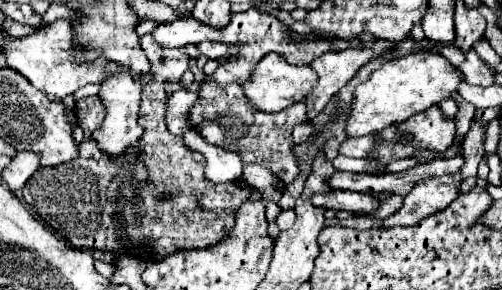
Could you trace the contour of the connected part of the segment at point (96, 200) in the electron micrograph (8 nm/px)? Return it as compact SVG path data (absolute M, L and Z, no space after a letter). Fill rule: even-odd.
M152 34L142 36L142 48L150 60L152 80L144 86L142 92L142 104L140 104L140 126L144 126L144 136L140 140L142 146L142 162L150 170L150 180L146 190L142 192L138 202L132 202L132 188L130 188L130 172L132 164L124 158L110 158L108 154L100 152L94 140L90 138L92 132L102 124L104 120L104 106L98 96L84 98L76 102L76 118L78 126L84 130L86 140L80 144L80 156L70 164L60 164L54 168L40 168L30 176L26 186L22 188L22 198L26 204L34 208L34 212L40 216L40 220L60 238L68 240L72 246L82 248L98 248L108 252L124 252L124 250L142 250L150 248L154 258L164 258L172 254L174 250L182 248L206 248L216 242L220 242L232 228L234 228L234 216L236 210L250 198L250 188L238 186L238 184L210 184L202 176L204 158L198 152L192 152L184 146L182 136L174 136L166 130L164 114L166 114L166 81L179 81L189 67L189 56L184 48L162 48ZM136 212L142 212L142 220L136 218Z

